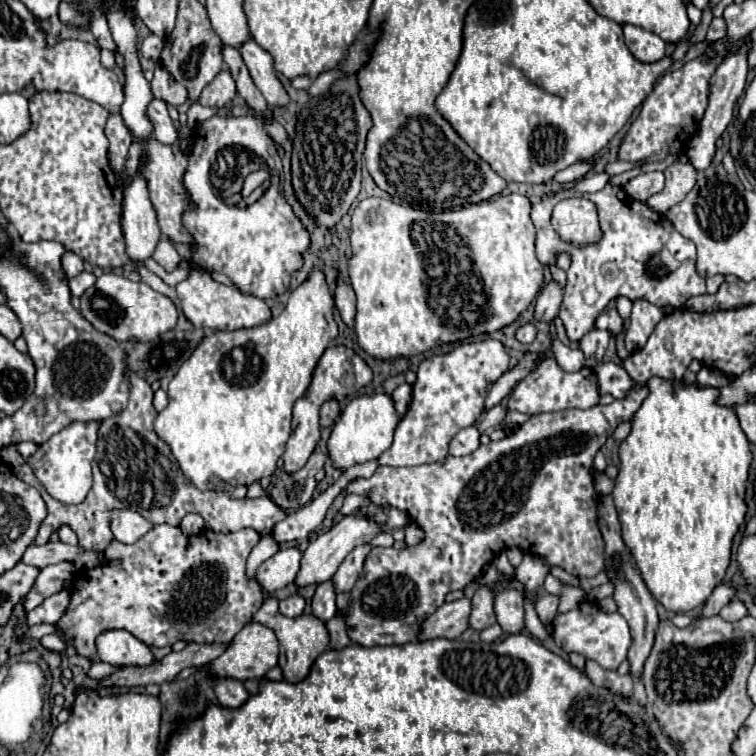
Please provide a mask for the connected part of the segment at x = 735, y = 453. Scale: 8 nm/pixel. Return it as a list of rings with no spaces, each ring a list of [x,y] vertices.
[[[656,376],[646,386],[650,394],[631,418],[630,434],[618,448],[620,472],[612,496],[622,522],[622,538],[648,590],[666,610],[686,612],[708,600],[730,564],[732,538],[746,514],[744,492],[752,444],[738,424],[734,406],[718,404],[718,388],[698,386],[696,382],[680,384],[680,380]]]

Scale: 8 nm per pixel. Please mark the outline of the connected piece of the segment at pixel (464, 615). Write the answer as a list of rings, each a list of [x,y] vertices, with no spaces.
[[[460,598],[440,606],[420,630],[420,640],[430,638],[458,638],[468,628],[468,616],[472,610],[470,598]]]

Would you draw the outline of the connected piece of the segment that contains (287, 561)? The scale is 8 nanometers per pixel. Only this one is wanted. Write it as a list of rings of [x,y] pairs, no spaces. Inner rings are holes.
[[[282,548],[258,568],[256,578],[266,592],[274,594],[278,588],[284,588],[286,584],[294,582],[300,568],[300,560],[300,548]]]

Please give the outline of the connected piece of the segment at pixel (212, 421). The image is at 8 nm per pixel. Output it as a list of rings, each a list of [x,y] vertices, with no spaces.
[[[310,270],[308,278],[290,292],[288,304],[278,318],[254,328],[206,334],[192,356],[170,380],[168,406],[154,422],[156,434],[172,448],[172,454],[180,462],[184,474],[198,488],[206,488],[210,482],[250,486],[264,474],[274,474],[276,462],[284,454],[286,440],[292,432],[292,406],[306,394],[322,352],[336,336],[338,326],[334,322],[334,298],[324,272],[320,270]]]

